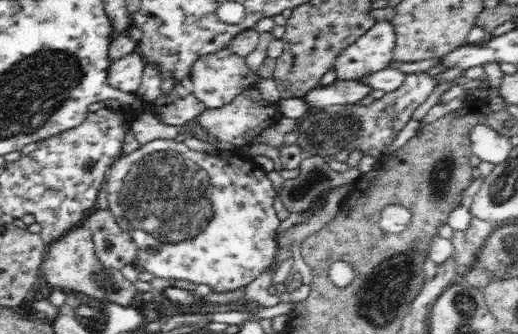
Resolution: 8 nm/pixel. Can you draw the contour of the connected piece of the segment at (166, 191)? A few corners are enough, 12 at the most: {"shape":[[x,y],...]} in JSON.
{"shape":[[156,139],[117,159],[136,266],[215,294],[279,249],[253,158]]}

